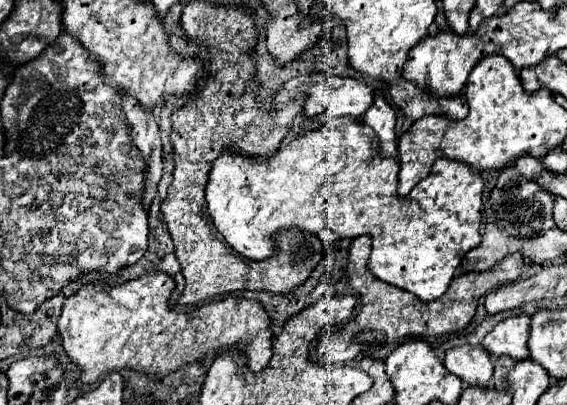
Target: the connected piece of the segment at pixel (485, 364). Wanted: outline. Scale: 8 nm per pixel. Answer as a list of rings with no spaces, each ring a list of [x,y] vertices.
[[[481,345],[453,347],[445,355],[445,367],[463,379],[465,385],[487,385],[487,381],[493,377],[493,361],[489,353],[481,349]]]

